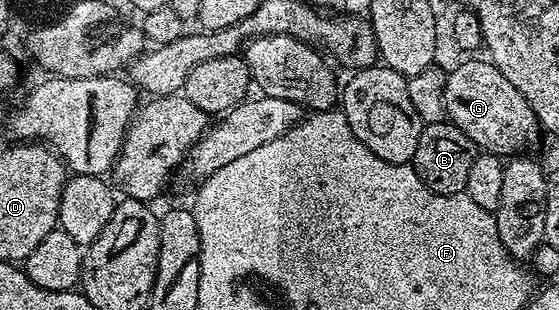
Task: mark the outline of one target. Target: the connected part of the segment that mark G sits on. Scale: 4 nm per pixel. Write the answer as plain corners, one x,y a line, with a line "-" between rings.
465,59
462,65
457,65
452,70
448,70
445,78
445,111
448,120
471,139
478,150
486,153
493,153
502,159
512,158
514,155
521,155
526,152
528,145
533,145
537,141
539,126
535,111
531,111
531,103
515,91
515,86
503,76
503,71
499,71
488,59
473,61
477,59

